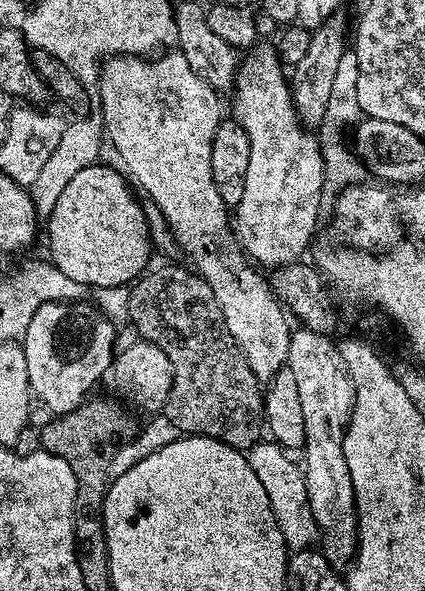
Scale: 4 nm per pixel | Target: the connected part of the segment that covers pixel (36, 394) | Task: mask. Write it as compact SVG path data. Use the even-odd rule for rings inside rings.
M69 301L65 302L48 302L40 306L36 310L36 314L32 317L31 323L24 335L24 349L26 352L26 363L28 364L28 380L30 381L30 392L35 399L38 398L51 411L51 415L57 416L72 412L86 401L90 390L102 377L107 377L108 371L114 364L116 355L116 347L114 348L114 330L115 323L109 318L105 318L99 313L93 305L78 304L73 308L74 314L70 311L72 308ZM83 330L86 333L86 347L81 350L78 346L70 346L70 337L78 334Z

